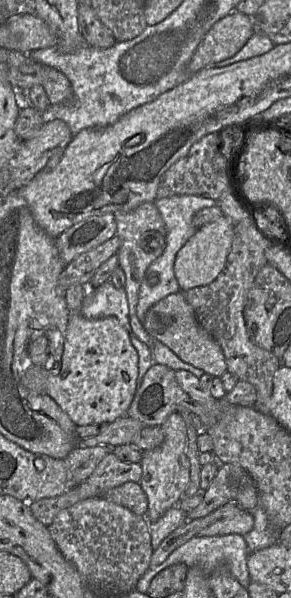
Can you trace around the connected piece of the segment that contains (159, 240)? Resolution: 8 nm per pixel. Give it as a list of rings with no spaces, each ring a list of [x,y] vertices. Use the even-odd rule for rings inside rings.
[[[143,203],[136,209],[129,212],[120,212],[116,206],[106,206],[93,212],[93,215],[103,215],[114,213],[117,230],[116,235],[121,240],[121,245],[117,251],[119,267],[125,273],[126,283],[124,289],[129,303],[130,326],[137,338],[145,343],[149,348],[153,343],[153,338],[144,329],[137,316],[137,305],[139,300],[139,290],[142,281],[147,281],[145,273],[148,267],[160,257],[166,247],[166,227],[162,216],[154,203]]]

